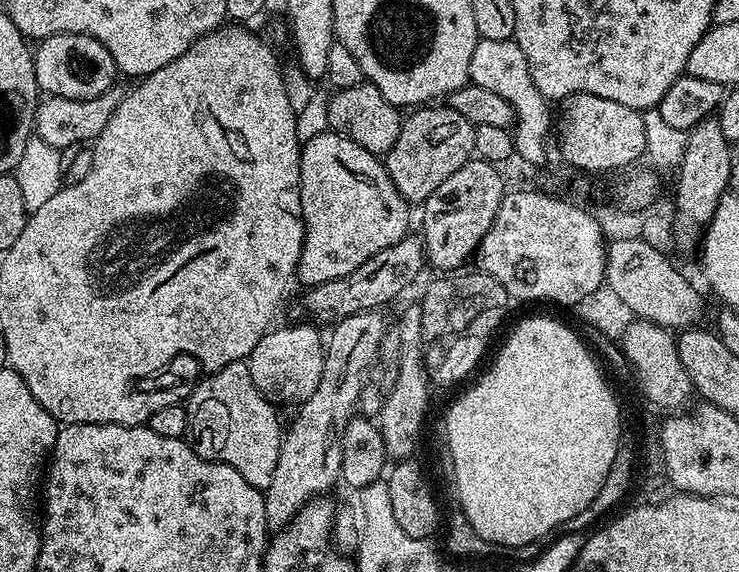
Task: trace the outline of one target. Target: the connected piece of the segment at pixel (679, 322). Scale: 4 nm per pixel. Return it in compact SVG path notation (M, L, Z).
M641 238L613 240L606 248L604 278L610 290L626 302L633 317L649 320L669 330L697 327L704 316L700 292L671 264L669 257L654 250Z

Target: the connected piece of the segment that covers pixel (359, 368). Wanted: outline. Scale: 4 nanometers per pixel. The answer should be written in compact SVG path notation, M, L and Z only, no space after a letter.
M376 310L359 312L353 316L347 316L345 320L337 320L331 329L332 337L330 335L327 337L324 349L324 365L318 390L314 390L314 394L310 394L310 398L306 398L304 403L295 409L296 417L293 418L289 428L287 425L280 441L278 466L274 466L274 478L270 478L270 486L263 489L269 529L283 528L299 514L302 506L306 506L309 500L315 500L321 494L331 493L331 488L338 484L342 470L344 431L348 423L354 419L360 391L364 384L369 383L368 371L372 372L377 363L379 344L386 331L386 324L380 315L381 313Z

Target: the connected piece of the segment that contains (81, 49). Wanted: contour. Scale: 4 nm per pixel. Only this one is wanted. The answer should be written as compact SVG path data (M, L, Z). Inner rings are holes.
M59 32L48 36L35 45L32 61L37 89L48 96L89 100L108 91L118 79L116 63L114 58L110 58L110 50L86 34Z

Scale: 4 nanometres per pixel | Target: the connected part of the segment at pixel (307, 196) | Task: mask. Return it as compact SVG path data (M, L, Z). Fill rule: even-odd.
M331 130L318 134L318 138L303 141L300 149L300 207L304 214L304 245L300 261L296 264L296 276L304 286L349 276L366 258L374 258L382 250L394 246L409 235L409 201L397 190L390 178L385 161L350 142Z

